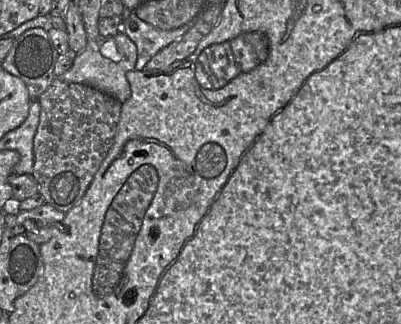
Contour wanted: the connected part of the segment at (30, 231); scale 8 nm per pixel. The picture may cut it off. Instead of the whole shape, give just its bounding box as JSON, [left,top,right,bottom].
[16,204,65,245]

